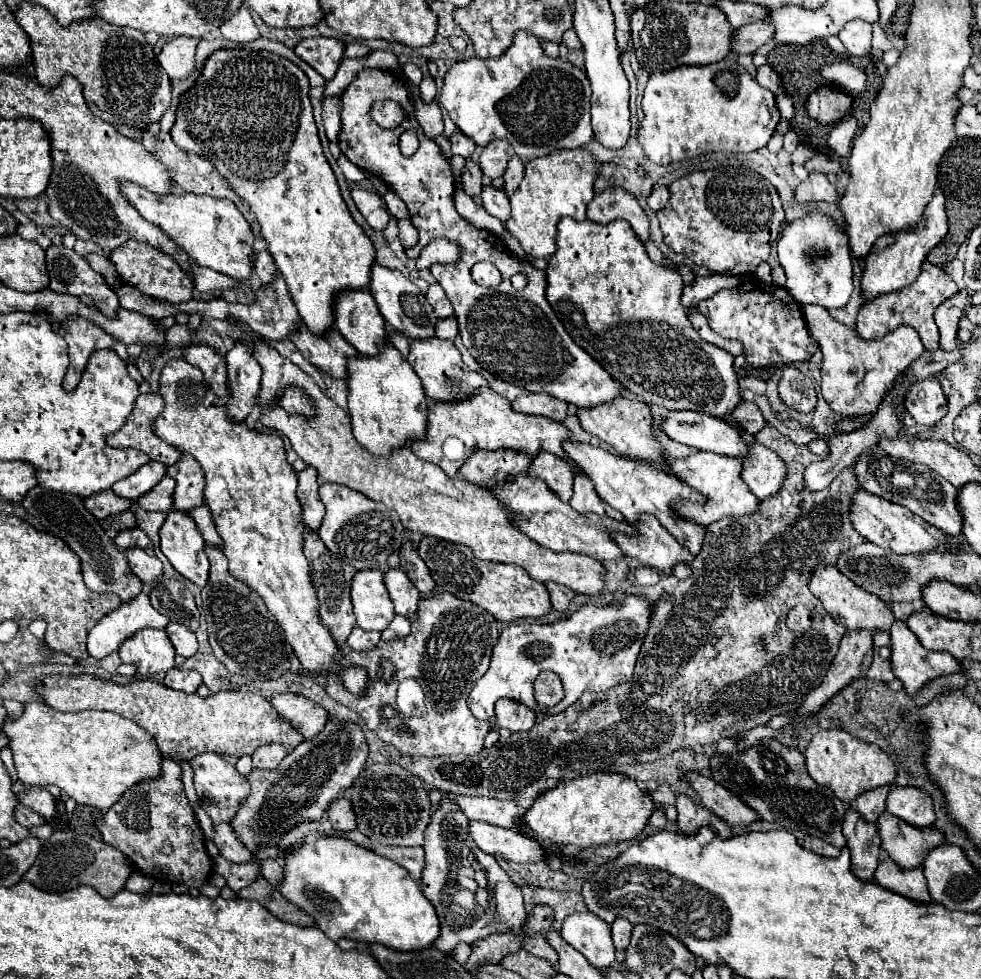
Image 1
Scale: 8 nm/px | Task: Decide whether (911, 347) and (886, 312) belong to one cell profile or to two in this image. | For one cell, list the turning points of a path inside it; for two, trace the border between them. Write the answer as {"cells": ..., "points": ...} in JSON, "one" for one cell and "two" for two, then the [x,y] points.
{"cells":"two","points":[[872,340],[879,340],[886,333],[892,332],[899,326],[909,325],[917,330],[921,337],[921,342],[926,349]]}

